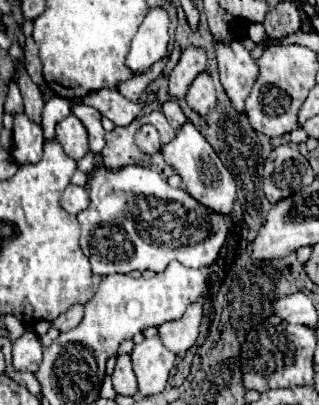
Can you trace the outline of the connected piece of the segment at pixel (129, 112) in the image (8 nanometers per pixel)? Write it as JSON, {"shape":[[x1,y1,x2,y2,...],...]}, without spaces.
{"shape":[[96,90,82,98,84,104,96,108,102,116,110,118,116,126,130,126,146,108,156,100,156,92,148,92,146,100,128,100,118,90]]}

